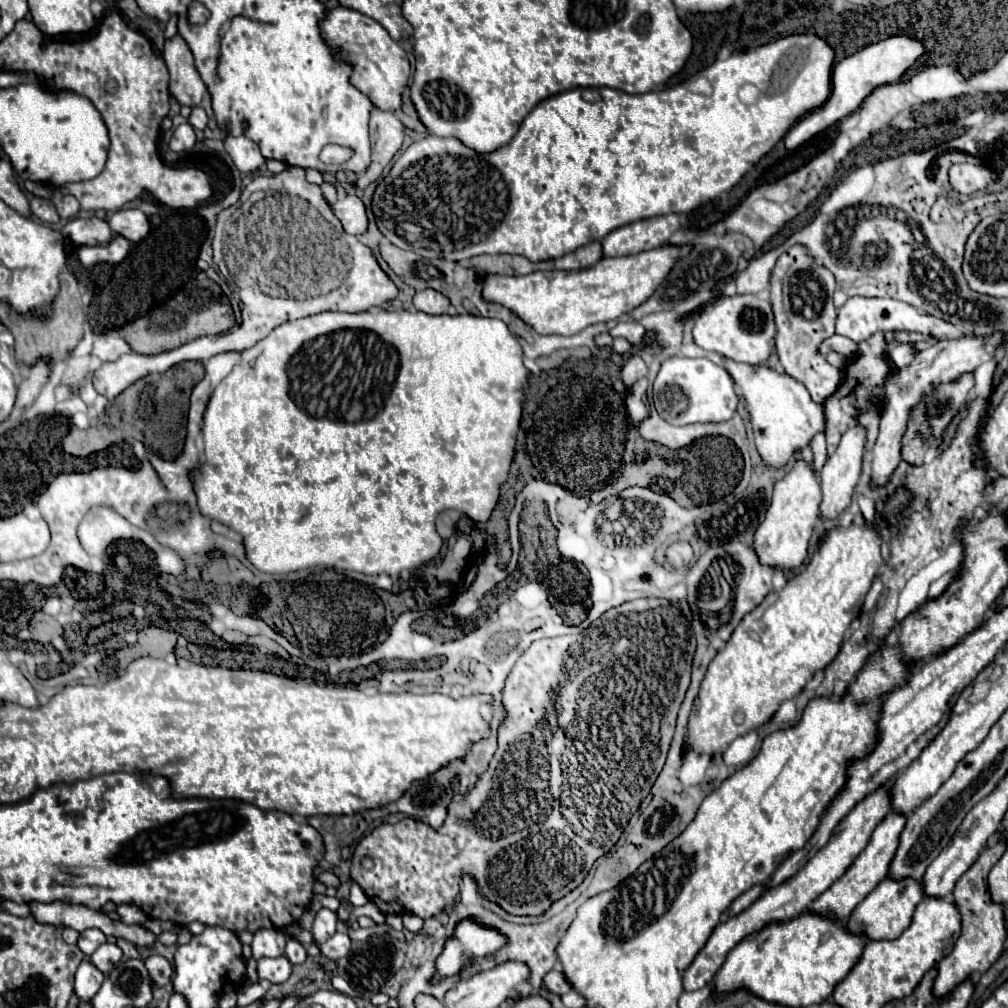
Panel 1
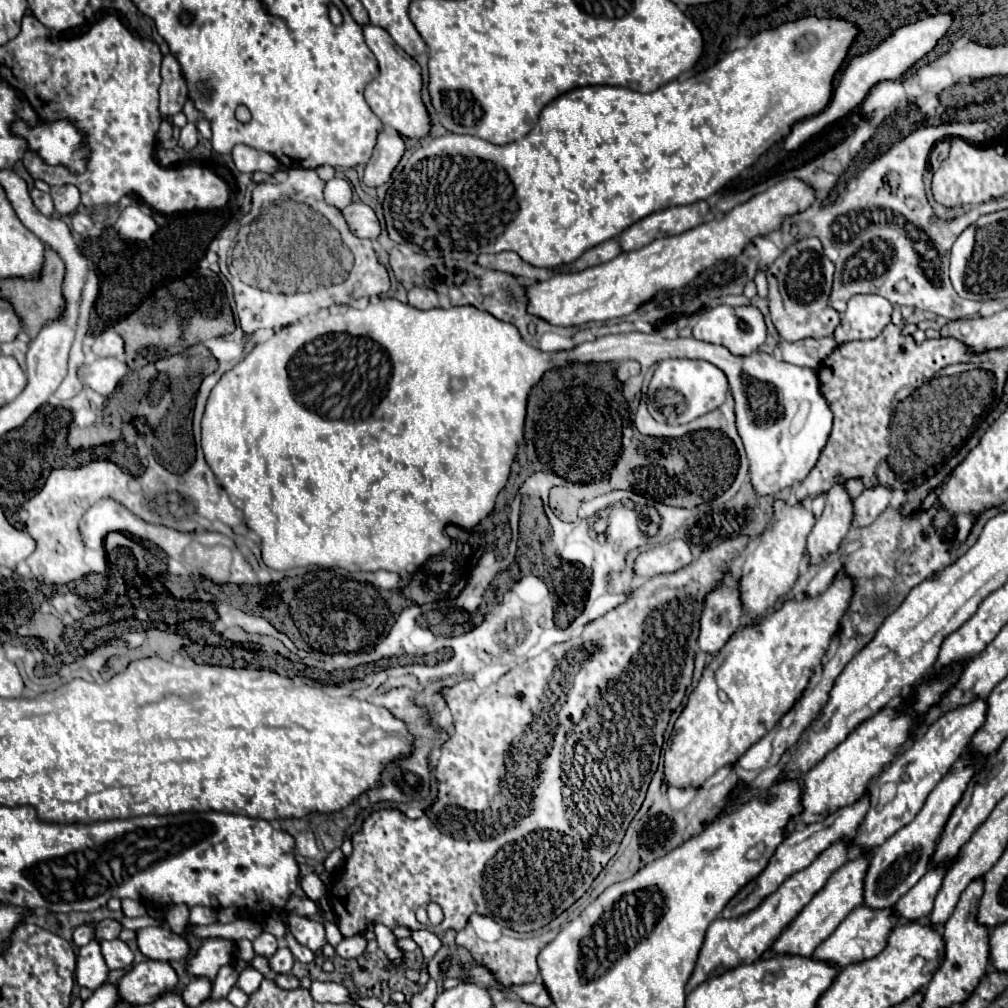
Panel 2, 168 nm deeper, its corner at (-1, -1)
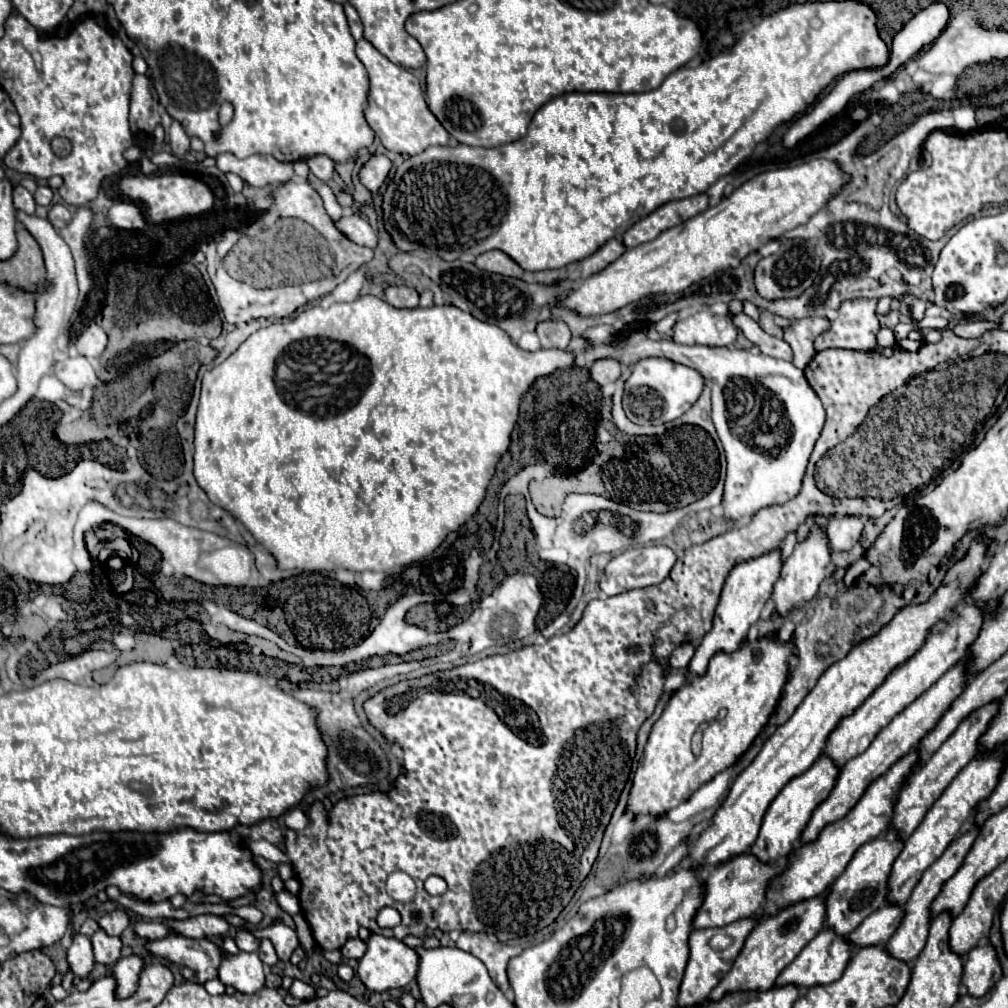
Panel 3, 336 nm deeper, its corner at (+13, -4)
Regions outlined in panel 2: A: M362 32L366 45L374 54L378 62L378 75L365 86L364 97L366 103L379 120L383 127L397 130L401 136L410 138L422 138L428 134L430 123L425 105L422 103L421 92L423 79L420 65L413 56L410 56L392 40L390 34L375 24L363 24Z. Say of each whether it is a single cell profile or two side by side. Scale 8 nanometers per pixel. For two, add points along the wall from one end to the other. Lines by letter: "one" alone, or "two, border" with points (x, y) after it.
A: one

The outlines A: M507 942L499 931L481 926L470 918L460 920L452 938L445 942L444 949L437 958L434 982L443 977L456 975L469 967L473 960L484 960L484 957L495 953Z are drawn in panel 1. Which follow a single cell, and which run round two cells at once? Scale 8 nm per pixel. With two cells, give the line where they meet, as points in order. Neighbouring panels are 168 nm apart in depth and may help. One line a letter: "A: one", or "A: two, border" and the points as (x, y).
A: one

